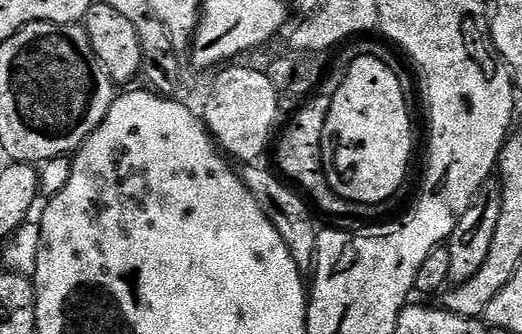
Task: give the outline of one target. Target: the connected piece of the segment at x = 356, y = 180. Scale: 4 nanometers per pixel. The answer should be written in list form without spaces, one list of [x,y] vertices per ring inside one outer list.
[[[362,54],[346,70],[342,83],[330,94],[328,120],[324,120],[322,137],[322,171],[330,187],[346,202],[359,202],[365,206],[381,206],[395,197],[410,170],[410,157],[414,154],[414,126],[410,123],[410,106],[406,103],[406,90],[398,74],[386,62]]]

